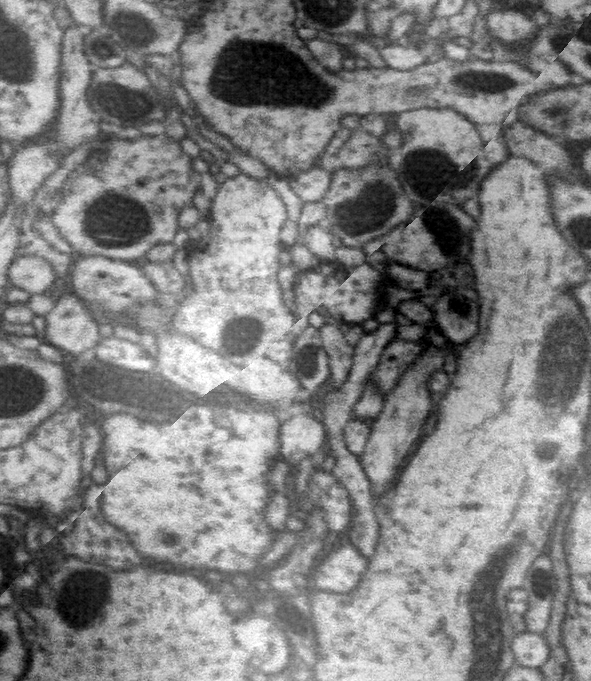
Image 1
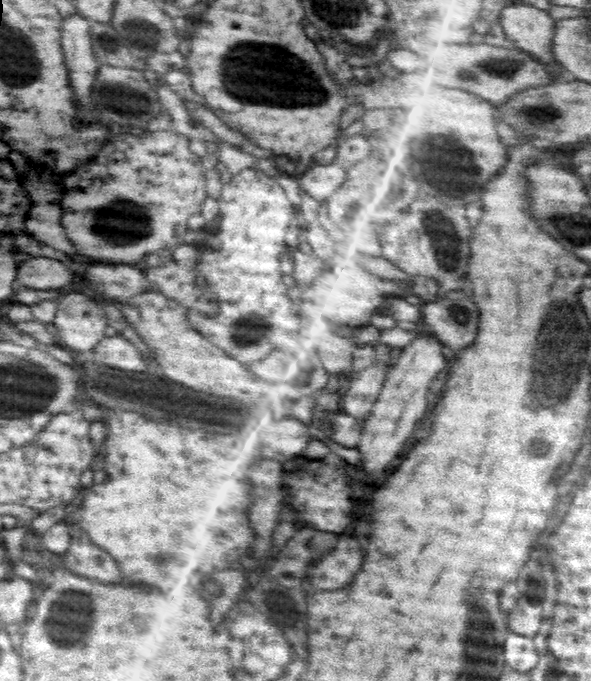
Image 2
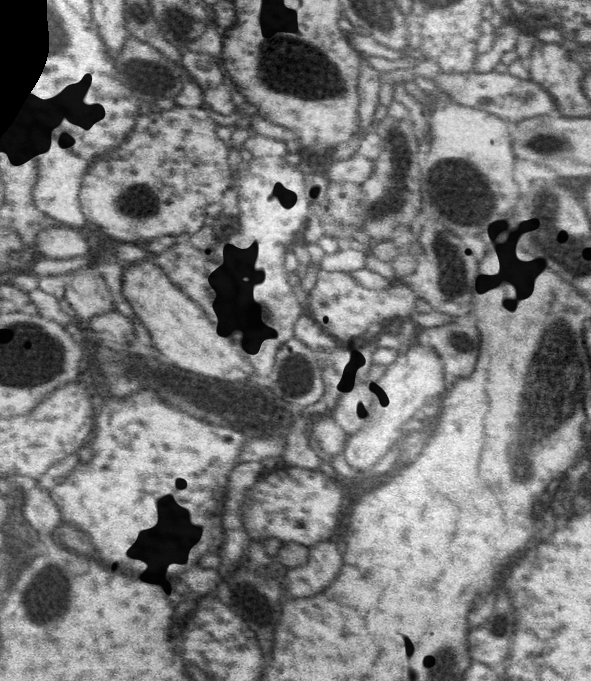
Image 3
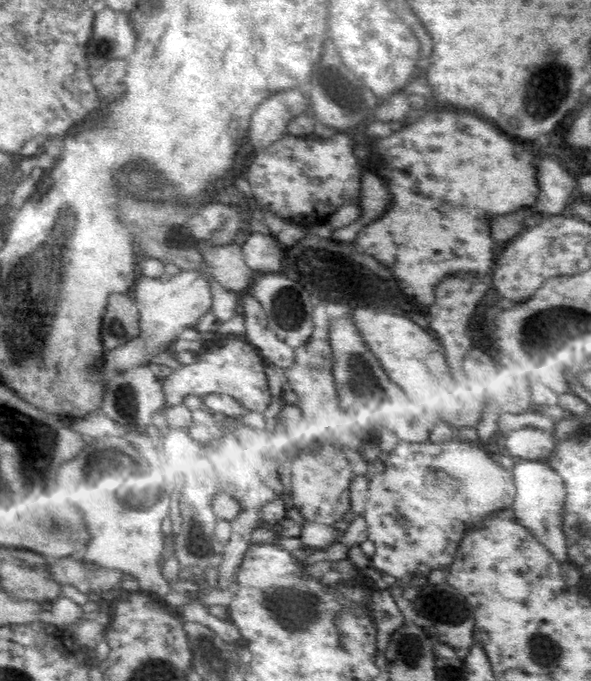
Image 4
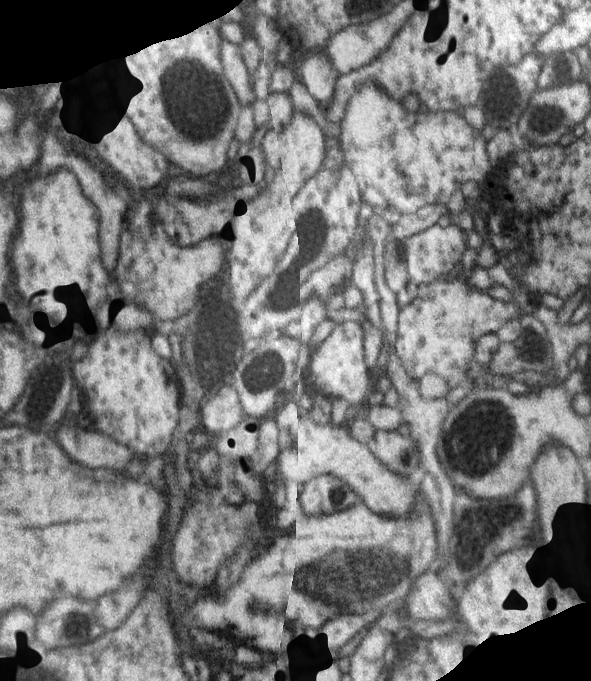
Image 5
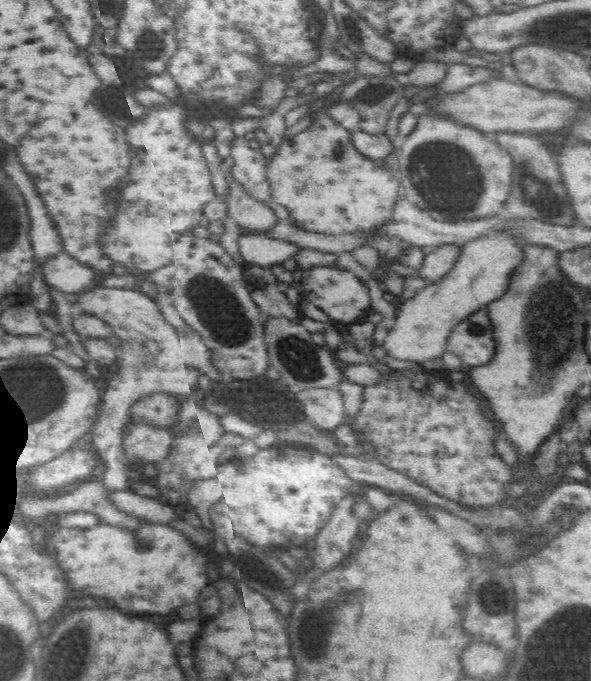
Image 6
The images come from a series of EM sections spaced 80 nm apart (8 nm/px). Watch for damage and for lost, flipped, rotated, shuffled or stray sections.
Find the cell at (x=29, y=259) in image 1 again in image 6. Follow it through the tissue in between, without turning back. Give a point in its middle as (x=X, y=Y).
(x=62, y=272)

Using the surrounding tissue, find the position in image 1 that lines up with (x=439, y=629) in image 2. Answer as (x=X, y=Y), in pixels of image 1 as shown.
(x=444, y=629)

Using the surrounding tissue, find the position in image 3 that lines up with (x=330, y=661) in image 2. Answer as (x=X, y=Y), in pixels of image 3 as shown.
(x=297, y=670)

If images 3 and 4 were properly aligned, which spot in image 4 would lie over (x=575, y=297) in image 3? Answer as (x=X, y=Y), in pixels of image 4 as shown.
(x=7, y=377)

